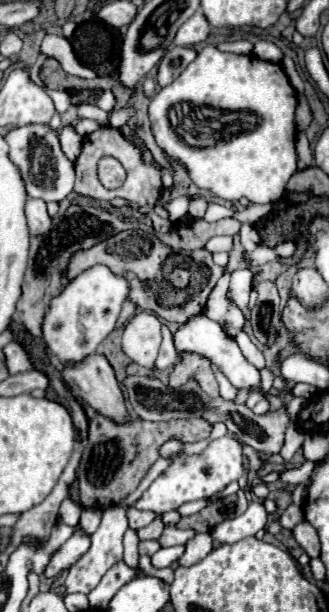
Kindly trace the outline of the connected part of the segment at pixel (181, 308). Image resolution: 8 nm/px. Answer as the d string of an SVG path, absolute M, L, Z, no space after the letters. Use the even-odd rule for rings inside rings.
M140 230L120 232L86 252L78 252L68 266L68 276L76 278L80 272L96 264L104 264L114 274L128 278L132 286L130 300L138 310L152 312L158 318L176 324L186 324L192 316L204 312L210 292L214 290L218 278L226 270L212 262L212 254L206 248L194 252L178 252L178 250L174 252L170 246L158 242L156 236L144 234ZM190 282L192 282L192 292L190 292Z

